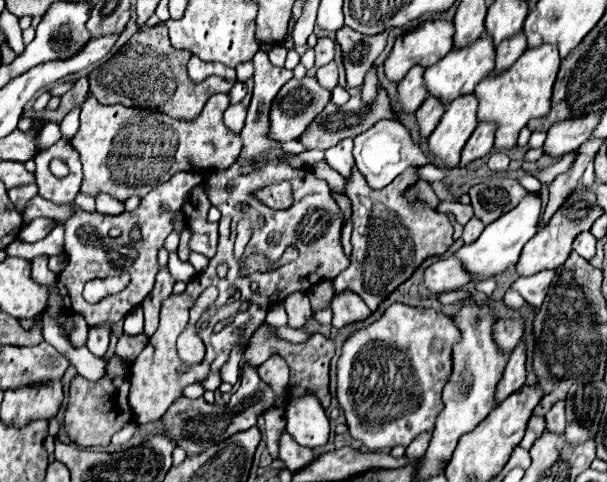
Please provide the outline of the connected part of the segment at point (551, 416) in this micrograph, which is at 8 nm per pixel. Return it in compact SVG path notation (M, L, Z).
M556 402L548 412L546 412L546 430L554 434L562 434L566 426L566 416L564 416L564 402Z

